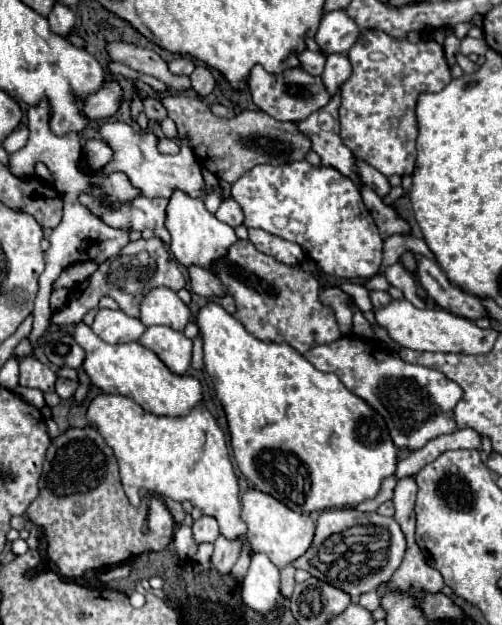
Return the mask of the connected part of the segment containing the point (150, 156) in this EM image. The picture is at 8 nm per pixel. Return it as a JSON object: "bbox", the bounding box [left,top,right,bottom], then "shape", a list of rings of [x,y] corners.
{"bbox":[101,122,205,198],"shape":[[[105,122],[101,126],[101,136],[107,140],[107,144],[113,148],[113,158],[105,166],[107,172],[125,172],[133,186],[137,186],[143,196],[147,198],[171,198],[175,190],[181,190],[189,194],[191,198],[205,198],[205,178],[201,172],[201,164],[193,156],[187,139],[180,142],[179,154],[159,154],[157,152],[157,136],[151,132],[135,132],[131,124],[125,122]]]}

